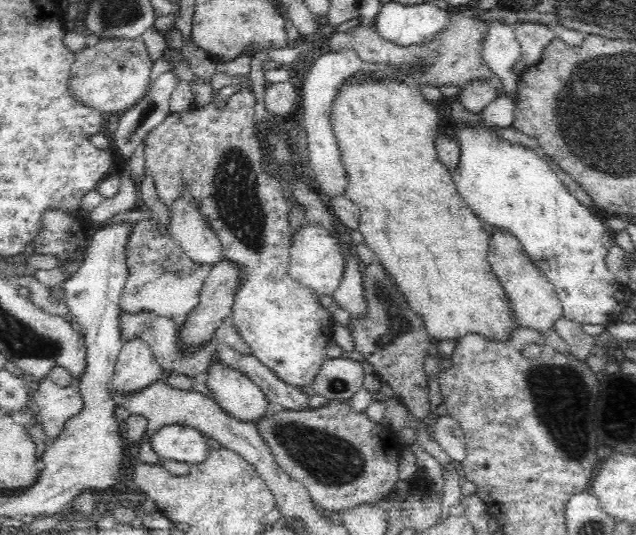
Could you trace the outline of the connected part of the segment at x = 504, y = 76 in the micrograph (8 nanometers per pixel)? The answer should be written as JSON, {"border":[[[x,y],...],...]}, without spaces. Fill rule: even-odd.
{"border":[[[499,21],[491,22],[483,36],[481,59],[500,78],[503,90],[517,102],[517,80],[512,66],[520,60],[521,47],[512,27]]]}

